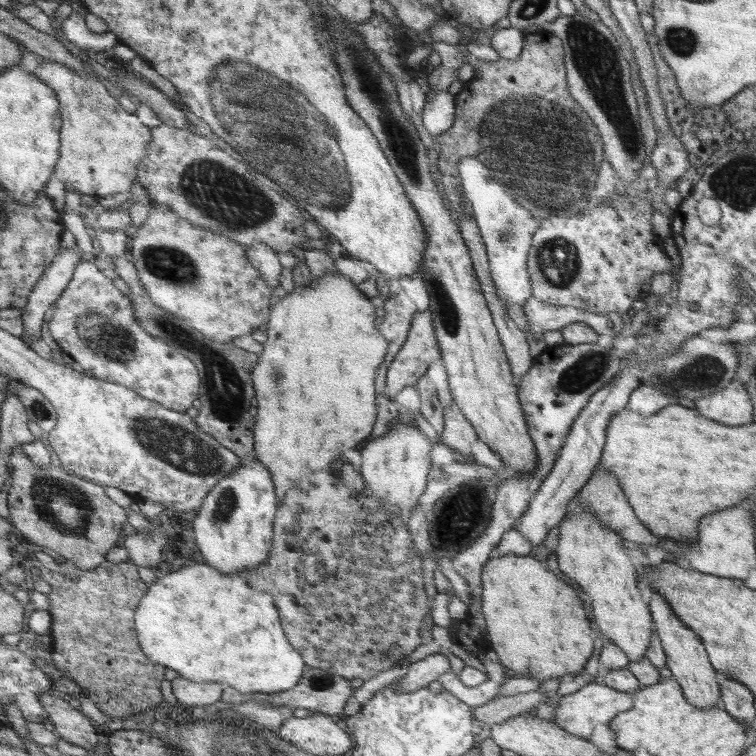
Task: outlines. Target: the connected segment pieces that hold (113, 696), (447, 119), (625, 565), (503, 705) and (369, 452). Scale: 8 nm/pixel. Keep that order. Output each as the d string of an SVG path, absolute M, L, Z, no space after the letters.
M103 562L98 568L67 576L42 565L36 574L54 585L48 594L54 626L53 658L70 679L87 689L90 700L113 719L130 718L164 702L162 682L168 668L148 657L137 630L137 610L150 587L142 580L138 563Z
M447 91L426 92L426 103L422 117L419 119L422 128L431 135L438 136L448 130L455 120L455 97Z
M590 509L580 513L567 510L557 526L560 532L556 549L559 569L586 592L596 624L605 638L620 645L630 661L642 660L652 639L652 618L648 604L640 596L636 568L632 566L631 556L626 554L623 536L618 536L613 527L606 526Z
M526 692L515 696L496 698L483 706L474 708L474 717L478 718L481 728L486 730L493 724L504 722L511 717L524 714L540 703L545 703L548 694L542 692Z
M406 418L392 423L396 425L388 429L386 435L370 439L370 442L360 449L362 461L359 471L370 494L378 495L378 498L382 498L382 505L398 509L402 517L409 518L426 489L427 476L432 469L433 445L424 438L418 427L414 423L408 423Z

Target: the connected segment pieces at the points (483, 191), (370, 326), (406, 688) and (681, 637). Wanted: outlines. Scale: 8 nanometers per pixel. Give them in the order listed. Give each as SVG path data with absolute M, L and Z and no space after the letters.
M468 156L460 162L460 186L464 190L465 197L471 207L482 241L485 244L487 262L490 270L490 278L494 280L498 298L504 309L508 306L524 306L529 297L533 296L533 283L529 274L529 254L533 246L533 235L541 230L543 221L533 218L532 214L517 204L505 191L502 183L493 178L492 171L485 167L477 158Z
M339 271L326 273L320 275L320 277L314 277L304 287L296 287L294 291L287 293L287 295L281 298L278 303L272 307L270 313L270 319L267 323L268 336L266 342L263 344L262 356L258 359L257 364L253 368L253 386L257 388L256 406L258 418L257 425L254 426L254 442L253 451L256 454L256 459L262 464L269 467L269 472L273 476L274 486L276 487L276 493L278 495L278 501L282 501L282 496L288 488L292 488L294 484L302 482L306 474L312 474L316 470L330 470L332 466L332 460L340 458L340 454L344 450L350 450L354 446L358 446L362 440L366 440L372 432L372 427L376 423L377 406L374 403L374 378L376 374L376 368L384 362L384 356L386 354L386 348L388 348L388 342L386 338L383 338L378 334L376 330L376 307L370 304L368 296L364 296L352 279L343 275Z
M436 654L434 657L428 656L421 663L412 664L408 668L408 674L394 682L392 686L398 690L398 694L409 694L413 690L423 688L436 681L445 671L451 670L448 657Z
M656 592L652 593L650 610L653 610L654 625L658 639L664 654L666 655L666 667L672 672L673 678L681 684L685 698L691 706L696 706L700 710L710 710L714 704L720 700L720 689L716 682L716 674L711 662L706 656L706 646L699 634L694 633L690 627L674 614L673 607L664 597Z

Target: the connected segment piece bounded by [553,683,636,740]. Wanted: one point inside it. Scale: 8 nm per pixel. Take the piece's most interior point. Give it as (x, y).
(579, 713)

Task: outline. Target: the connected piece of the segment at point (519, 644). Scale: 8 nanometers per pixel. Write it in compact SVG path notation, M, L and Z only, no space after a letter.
M514 554L495 558L485 566L482 573L484 583L484 617L488 627L489 648L494 649L498 660L513 676L528 678L561 679L569 672L581 672L592 656L592 628L588 614L584 612L578 592L564 582L562 576L546 570L540 560L531 555Z

